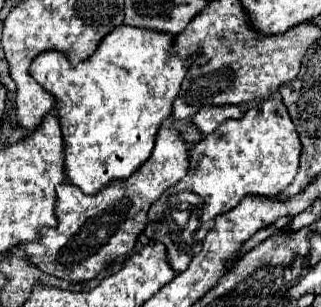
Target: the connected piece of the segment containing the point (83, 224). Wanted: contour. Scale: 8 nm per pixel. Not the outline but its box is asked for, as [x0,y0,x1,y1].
[22,124,188,282]

